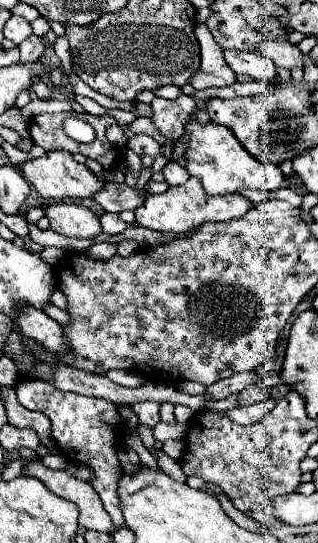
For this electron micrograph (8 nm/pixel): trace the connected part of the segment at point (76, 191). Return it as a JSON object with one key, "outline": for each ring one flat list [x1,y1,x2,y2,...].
{"outline":[[50,150,40,158,18,164,18,170,40,192,40,196,56,202,78,202,82,198,92,198,92,194,104,186,104,182,100,182,84,164,78,164,68,150]]}

